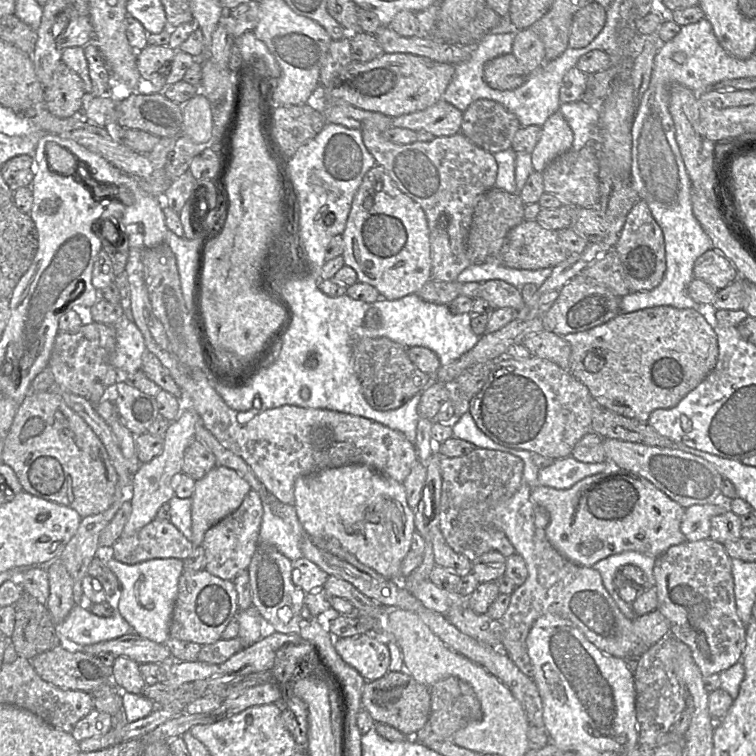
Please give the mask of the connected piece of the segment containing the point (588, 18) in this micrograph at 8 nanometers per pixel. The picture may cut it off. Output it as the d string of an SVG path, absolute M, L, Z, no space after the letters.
M595 1L579 9L570 26L568 47L586 47L600 33L606 23L607 9Z

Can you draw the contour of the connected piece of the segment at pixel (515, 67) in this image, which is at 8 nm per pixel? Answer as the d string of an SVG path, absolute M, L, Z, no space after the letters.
M512 53L497 56L484 66L485 81L498 90L513 90L520 87L529 74Z

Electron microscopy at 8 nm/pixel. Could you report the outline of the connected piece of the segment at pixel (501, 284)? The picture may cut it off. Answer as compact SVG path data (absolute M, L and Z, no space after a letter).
M489 280L480 283L478 297L485 299L493 309L512 308L519 310L526 306L521 290L503 280Z

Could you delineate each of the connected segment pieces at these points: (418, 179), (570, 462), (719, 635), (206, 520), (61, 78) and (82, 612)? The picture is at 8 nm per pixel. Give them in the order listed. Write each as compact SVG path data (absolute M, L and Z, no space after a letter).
M364 128L364 144L382 165L397 187L417 202L425 212L430 231L431 279L443 282L456 281L457 276L471 265L467 257L467 237L473 212L480 197L495 186L498 163L494 154L477 146L464 134L438 136L431 141L416 141L411 144L397 144L387 140L376 128Z
M568 456L558 459L548 467L538 472L538 483L540 486L552 487L555 489L569 489L580 480L607 471L617 471L612 463L583 463Z
M708 538L675 545L656 558L654 578L657 610L669 621L670 634L690 648L703 678L741 660L746 626L737 614L732 559L723 544Z
M215 466L203 478L195 482L192 498L192 544L201 546L206 531L233 513L251 490L250 485L233 469Z
M63 62L56 68L51 82L44 88L45 103L49 111L59 118L80 115L85 103L92 97L91 94L85 92L82 78Z
M86 602L75 604L67 617L56 623L56 631L68 645L81 649L134 633L118 610L109 617L101 617L92 613Z

